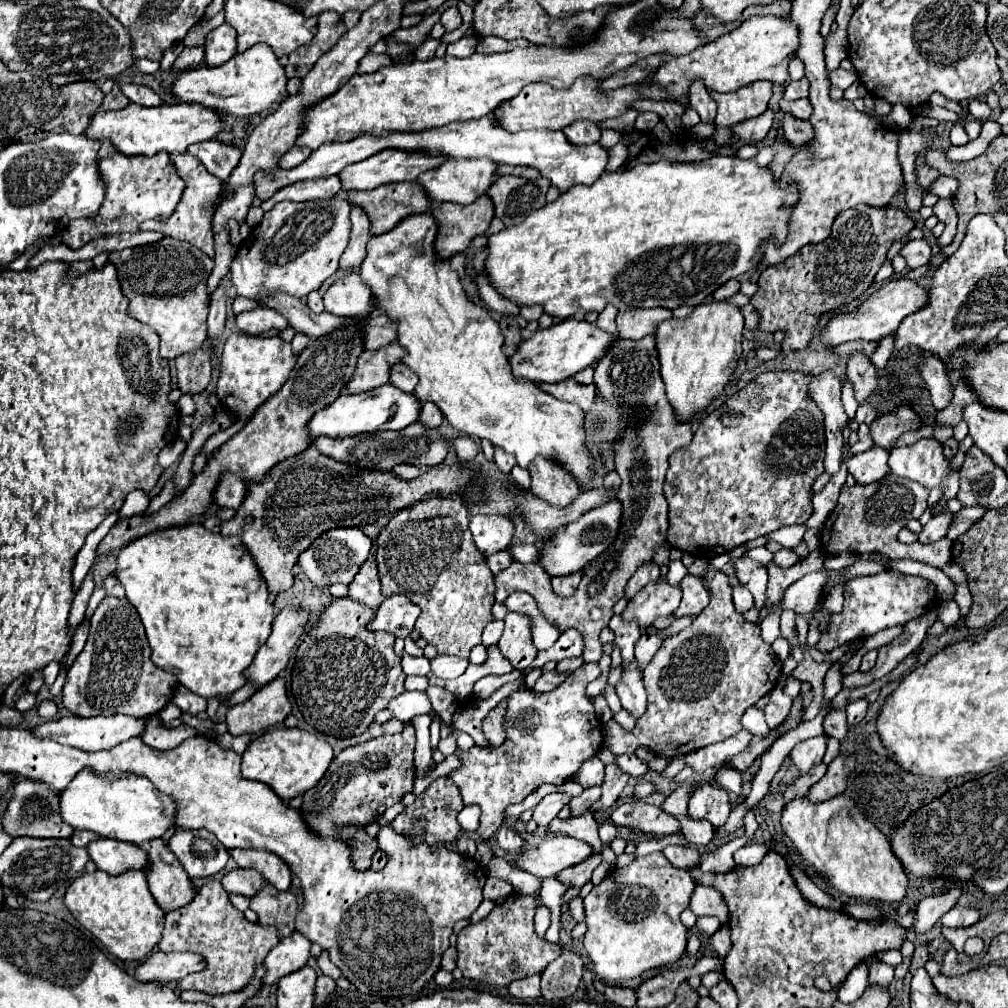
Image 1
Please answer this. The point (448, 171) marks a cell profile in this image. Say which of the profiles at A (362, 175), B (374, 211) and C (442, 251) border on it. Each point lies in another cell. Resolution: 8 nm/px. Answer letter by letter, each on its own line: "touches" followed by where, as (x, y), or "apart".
A: touches (430, 169)
B: touches (425, 191)
C: touches (460, 203)

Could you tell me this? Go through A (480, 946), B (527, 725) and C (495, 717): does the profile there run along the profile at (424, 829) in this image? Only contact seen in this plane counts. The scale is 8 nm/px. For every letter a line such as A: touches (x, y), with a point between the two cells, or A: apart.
A: apart
B: touches (458, 788)
C: apart

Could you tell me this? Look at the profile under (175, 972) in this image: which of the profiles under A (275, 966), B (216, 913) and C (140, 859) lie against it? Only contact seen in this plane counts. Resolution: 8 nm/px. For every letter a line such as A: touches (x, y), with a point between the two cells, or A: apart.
A: apart
B: touches (188, 951)
C: apart

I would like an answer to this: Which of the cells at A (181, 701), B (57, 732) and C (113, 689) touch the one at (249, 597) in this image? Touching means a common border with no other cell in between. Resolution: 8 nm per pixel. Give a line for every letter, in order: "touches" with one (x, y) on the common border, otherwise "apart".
A: touches (192, 691)
B: apart
C: touches (148, 642)

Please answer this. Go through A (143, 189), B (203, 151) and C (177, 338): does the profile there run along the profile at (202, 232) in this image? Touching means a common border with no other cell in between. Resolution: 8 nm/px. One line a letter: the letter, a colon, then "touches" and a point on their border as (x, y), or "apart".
A: touches (183, 188)
B: touches (205, 167)
C: touches (191, 245)

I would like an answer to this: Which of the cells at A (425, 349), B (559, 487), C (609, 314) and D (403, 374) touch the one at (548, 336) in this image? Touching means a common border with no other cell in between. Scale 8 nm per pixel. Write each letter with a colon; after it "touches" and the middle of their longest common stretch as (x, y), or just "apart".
A: touches (520, 376)
B: apart
C: touches (605, 330)
D: apart

